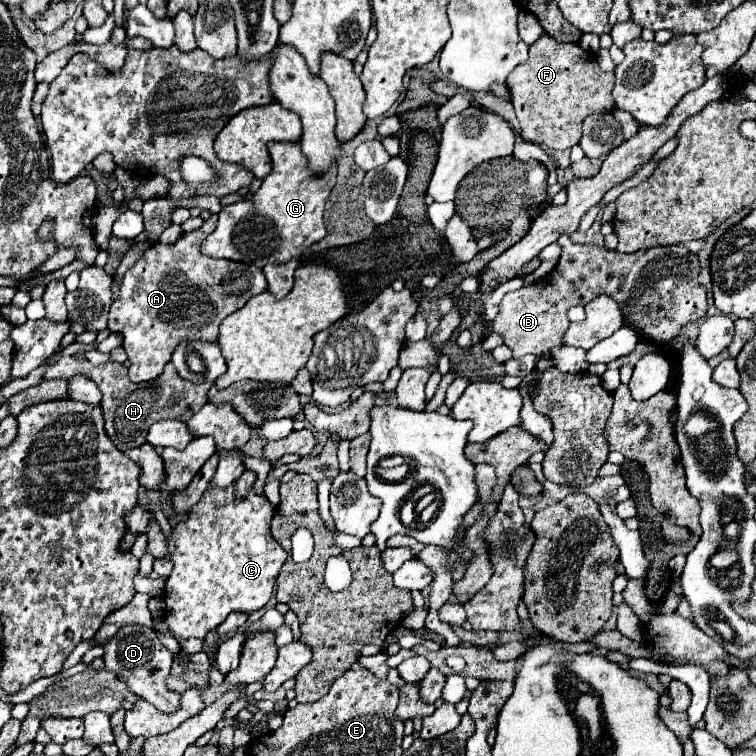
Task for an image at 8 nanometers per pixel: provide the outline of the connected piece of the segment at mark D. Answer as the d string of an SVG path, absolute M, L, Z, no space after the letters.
M123 626L117 636L113 640L109 640L105 646L105 666L119 674L131 692L139 694L141 698L145 698L147 702L151 702L159 712L165 712L165 714L173 714L175 710L181 708L181 702L179 702L179 694L175 692L169 692L165 688L165 682L167 682L167 674L171 670L171 664L173 664L173 654L159 642L157 634L151 630L151 628L145 628L145 626Z

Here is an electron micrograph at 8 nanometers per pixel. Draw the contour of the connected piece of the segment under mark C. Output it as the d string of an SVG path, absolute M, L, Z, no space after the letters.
M235 482L227 488L211 486L205 490L201 500L189 510L187 520L179 522L171 528L171 534L165 536L159 528L159 522L153 518L147 524L147 540L149 540L149 552L155 558L167 558L173 562L173 572L167 578L167 586L163 592L165 600L165 620L169 628L181 636L181 638L205 638L209 630L215 630L231 612L255 612L263 608L271 594L275 580L279 576L279 570L289 556L281 544L271 536L271 518L275 514L275 506L267 500L265 494L255 494L253 488L239 498L235 496Z

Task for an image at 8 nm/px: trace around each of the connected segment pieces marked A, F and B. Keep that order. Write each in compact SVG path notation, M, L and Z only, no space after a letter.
M213 214L199 230L185 234L175 244L157 242L149 246L143 252L143 256L125 272L123 284L119 286L121 296L119 300L113 302L109 312L109 330L119 332L123 336L123 348L131 362L129 366L131 382L155 380L163 372L163 366L171 362L175 348L183 340L217 342L219 324L223 322L223 318L243 308L249 298L267 290L267 280L261 268L233 260L217 260L201 254L201 242L215 230L215 226L217 226L217 214Z
M547 32L539 36L535 44L529 46L529 58L509 74L507 84L511 88L511 104L521 122L521 138L527 142L535 142L541 146L549 146L551 150L569 150L581 140L581 124L589 114L613 112L615 102L611 96L615 74L603 72L597 64L595 54L585 52L579 44L565 44L551 38Z
M563 234L557 240L563 246L563 252L559 256L557 266L553 268L551 274L535 282L533 286L525 286L521 290L505 294L499 314L493 320L493 332L497 332L503 342L513 350L513 358L533 354L541 356L545 352L551 352L553 348L563 346L563 330L569 326L567 310L571 306L585 306L591 302L595 296L607 294L611 296L623 314L623 326L631 328L637 332L639 338L653 340L657 344L667 344L673 342L675 338L681 336L681 330L685 324L697 322L707 314L707 290L705 286L699 284L697 274L699 274L699 258L697 254L689 252L685 246L675 244L675 246L659 246L651 250L639 250L633 254L621 254L617 250L607 250L599 246L585 246L585 244L573 244L567 234Z

